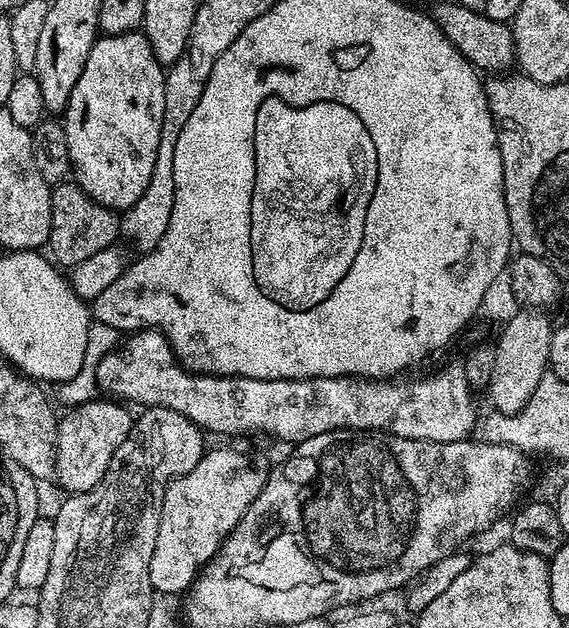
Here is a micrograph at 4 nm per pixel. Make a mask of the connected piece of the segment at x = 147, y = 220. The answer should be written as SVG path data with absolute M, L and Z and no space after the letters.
M188 59L181 60L175 65L170 66L165 73L165 115L161 123L161 143L157 147L157 163L153 163L153 179L149 179L149 187L145 187L145 195L133 203L131 209L126 210L121 217L121 233L124 238L128 237L133 244L139 248L140 254L150 253L161 243L161 235L169 227L169 215L173 215L173 203L175 202L175 184L173 183L173 151L177 147L177 135L181 135L181 127L189 123L189 115L193 115L193 107L201 99L204 80L197 77L193 69L193 63Z

